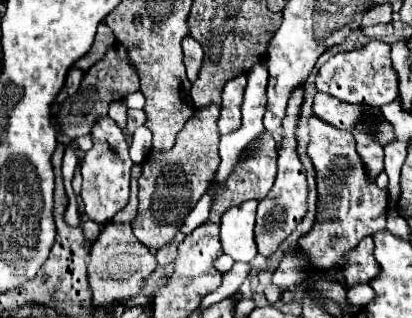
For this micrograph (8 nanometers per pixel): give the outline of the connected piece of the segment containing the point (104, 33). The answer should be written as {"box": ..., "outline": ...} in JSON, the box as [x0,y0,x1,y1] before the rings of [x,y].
{"box":[75,22,115,72],"outline":[[[101,22],[99,28],[97,28],[95,42],[93,42],[89,54],[83,56],[83,58],[79,58],[79,60],[75,62],[75,66],[87,72],[87,70],[89,70],[89,68],[99,60],[99,58],[103,58],[103,56],[107,54],[107,50],[109,50],[113,44],[115,44],[115,36],[113,36],[111,28],[109,28],[105,22]]]}

